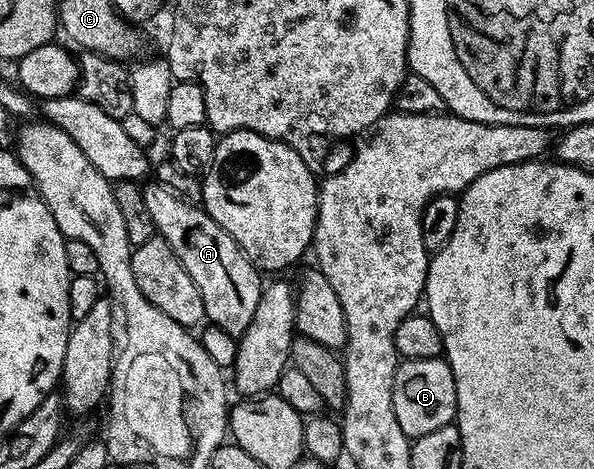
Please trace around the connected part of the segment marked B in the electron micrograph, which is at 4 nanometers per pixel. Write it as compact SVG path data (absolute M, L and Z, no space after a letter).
M446 358L436 359L406 359L399 364L393 381L393 413L397 413L397 421L407 438L414 441L425 433L433 433L433 429L448 426L454 420L457 409L457 385L453 381L451 366Z

